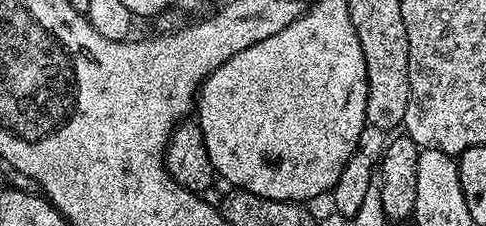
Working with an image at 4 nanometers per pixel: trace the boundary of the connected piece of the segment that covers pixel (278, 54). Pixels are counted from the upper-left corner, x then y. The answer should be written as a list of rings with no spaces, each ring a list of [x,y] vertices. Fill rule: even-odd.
[[[298,24],[283,28],[275,36],[267,36],[254,46],[248,46],[243,52],[231,56],[227,64],[215,68],[211,76],[202,84],[195,103],[195,121],[203,134],[203,144],[207,146],[207,156],[211,156],[216,177],[226,178],[230,187],[246,190],[271,200],[284,202],[308,203],[308,198],[317,198],[320,194],[328,195],[333,185],[339,180],[339,172],[343,172],[343,164],[351,160],[353,154],[358,153],[367,125],[367,64],[363,64],[363,48],[359,48],[359,36],[355,36],[355,28],[348,24],[342,26],[305,26]]]

